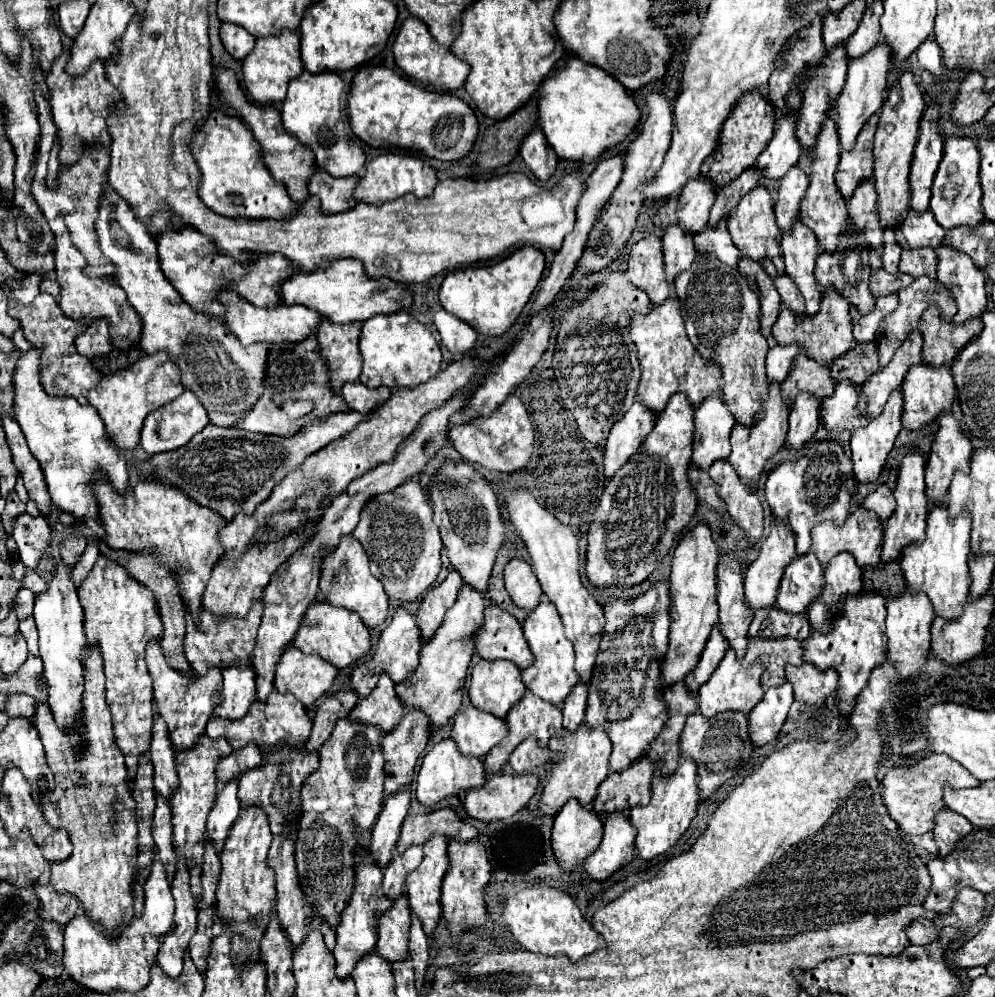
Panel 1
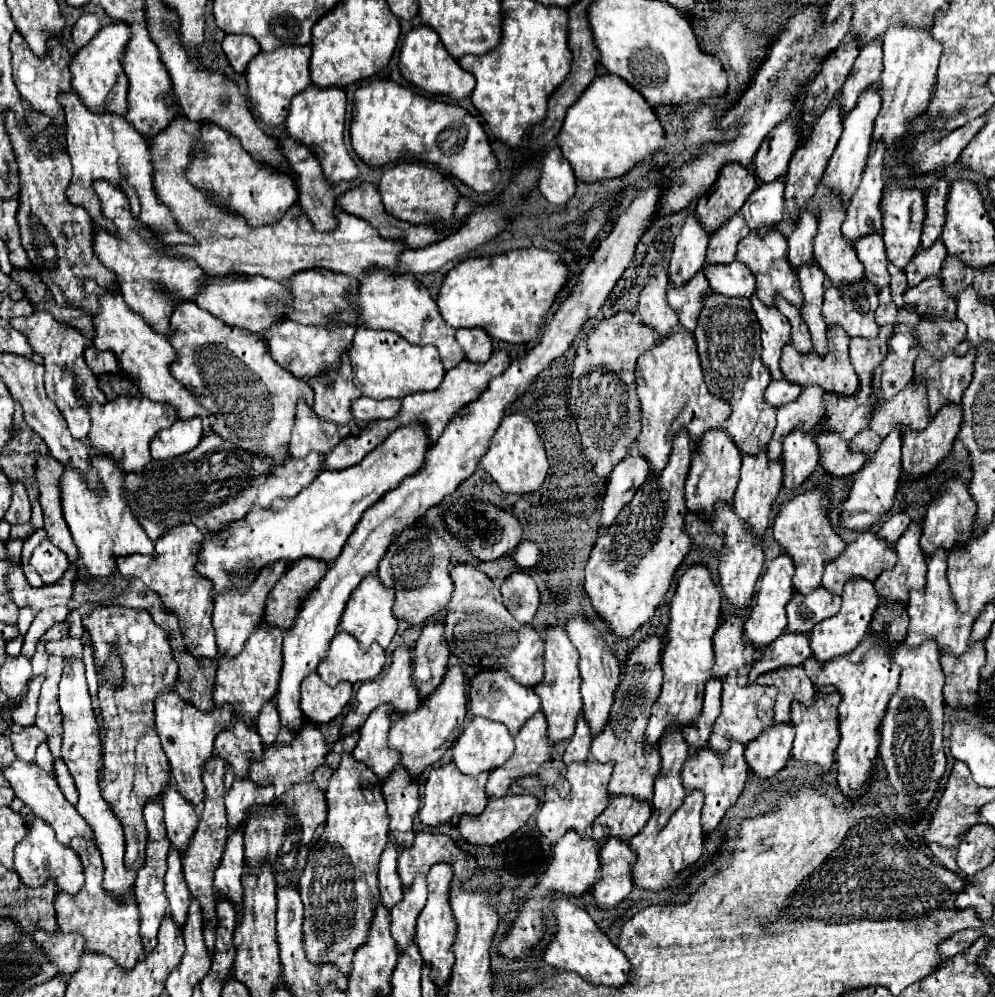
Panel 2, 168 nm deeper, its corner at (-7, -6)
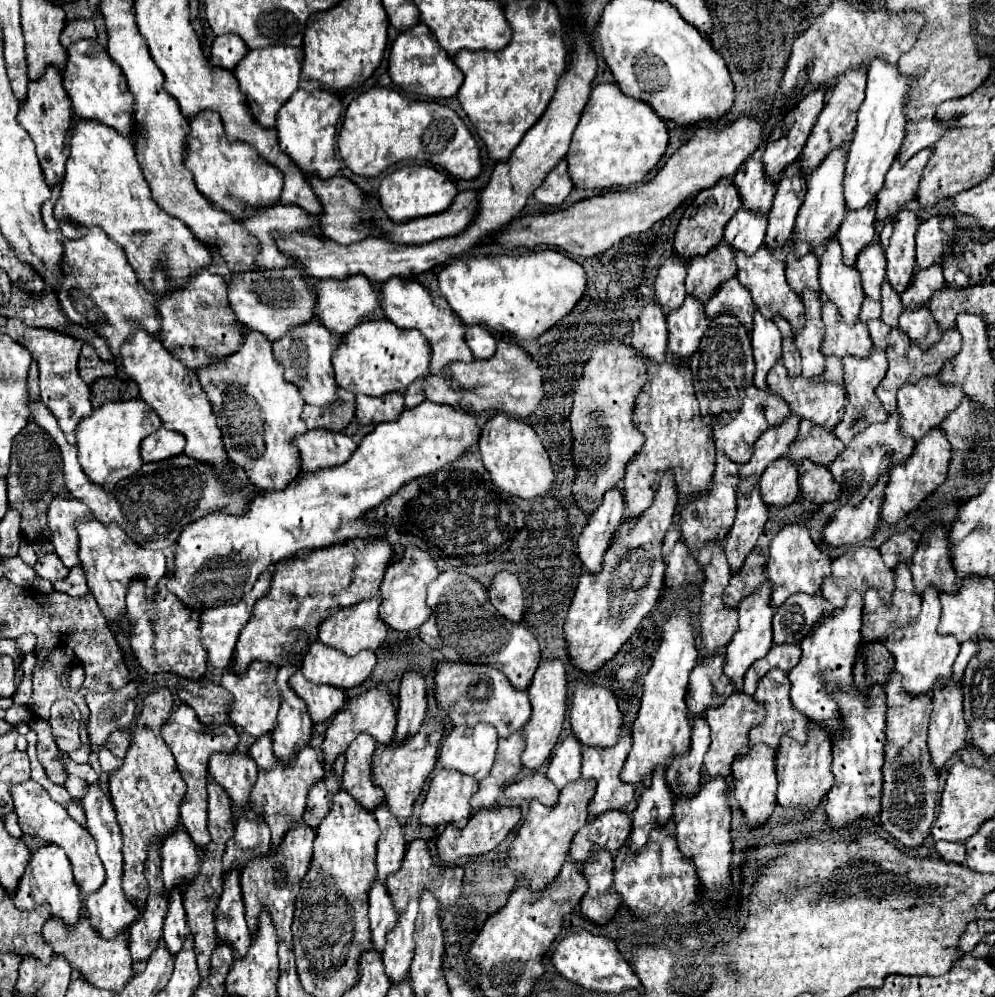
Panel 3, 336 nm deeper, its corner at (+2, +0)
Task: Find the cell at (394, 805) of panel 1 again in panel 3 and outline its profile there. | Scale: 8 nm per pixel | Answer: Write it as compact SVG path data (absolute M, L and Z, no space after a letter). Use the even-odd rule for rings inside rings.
M375 880L369 890L369 920L371 920L373 944L381 952L383 944L385 944L385 934L395 926L397 908L395 908L385 884L381 884L379 880Z

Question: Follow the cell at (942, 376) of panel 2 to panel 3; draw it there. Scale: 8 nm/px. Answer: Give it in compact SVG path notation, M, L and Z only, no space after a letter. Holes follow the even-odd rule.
M925 376L919 382L907 382L899 388L897 398L897 410L903 416L903 430L907 432L905 436L911 436L913 440L919 440L921 436L925 436L933 426L939 426L941 420L945 418L947 412L955 410L957 404L963 400L963 388L955 386L955 384L943 384L941 376Z

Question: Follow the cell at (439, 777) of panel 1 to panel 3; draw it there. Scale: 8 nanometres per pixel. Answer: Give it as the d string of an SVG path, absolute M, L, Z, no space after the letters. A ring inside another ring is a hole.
M437 770L429 782L429 790L419 804L419 822L431 828L441 824L457 824L463 828L471 814L471 796L477 788L475 778L453 772Z

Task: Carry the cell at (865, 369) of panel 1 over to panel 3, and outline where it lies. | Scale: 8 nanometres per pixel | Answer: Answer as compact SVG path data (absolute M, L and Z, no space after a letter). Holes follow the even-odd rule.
M801 420L799 434L793 440L787 456L793 458L797 464L801 464L805 458L831 464L831 460L835 460L835 456L839 456L843 448L845 444L835 436L833 430L821 428L811 420Z

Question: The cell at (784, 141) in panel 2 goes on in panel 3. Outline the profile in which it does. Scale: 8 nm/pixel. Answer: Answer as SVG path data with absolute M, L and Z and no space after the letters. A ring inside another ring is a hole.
M749 158L747 162L743 162L739 172L735 174L733 182L739 188L739 194L741 194L745 208L769 212L777 184L771 182L767 172L763 170L761 160Z

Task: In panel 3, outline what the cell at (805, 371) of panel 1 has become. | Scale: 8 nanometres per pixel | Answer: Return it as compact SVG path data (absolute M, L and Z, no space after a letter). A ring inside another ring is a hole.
M789 414L781 424L767 428L761 438L755 442L755 452L751 456L751 460L741 466L739 470L739 488L741 492L747 496L747 492L751 492L751 488L755 486L757 478L763 474L763 470L777 458L787 454L789 444L795 440L797 432L799 432L799 416Z

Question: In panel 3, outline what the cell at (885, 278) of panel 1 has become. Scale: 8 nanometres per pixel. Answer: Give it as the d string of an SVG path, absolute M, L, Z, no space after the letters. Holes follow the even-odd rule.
M881 318L869 320L867 324L869 324L869 336L873 340L875 350L885 350L887 346L893 346L897 354L907 354L907 348L911 342L905 332L901 332L899 328L887 326Z

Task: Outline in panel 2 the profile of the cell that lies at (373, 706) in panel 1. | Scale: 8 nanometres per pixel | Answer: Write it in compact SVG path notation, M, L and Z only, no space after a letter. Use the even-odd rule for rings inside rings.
M388 706L376 708L360 728L360 740L352 752L358 762L364 762L368 768L372 768L374 774L380 776L380 784L384 784L384 778L388 778L392 768L400 764L400 754L390 750L386 744L390 726L392 720Z

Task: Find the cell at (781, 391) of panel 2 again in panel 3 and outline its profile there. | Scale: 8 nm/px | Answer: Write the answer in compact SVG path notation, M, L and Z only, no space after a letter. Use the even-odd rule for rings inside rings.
M765 390L765 392L767 392L767 402L763 406L763 412L767 416L767 422L769 422L769 426L779 424L779 420L783 420L783 416L789 414L787 402L779 394L775 394L771 390Z

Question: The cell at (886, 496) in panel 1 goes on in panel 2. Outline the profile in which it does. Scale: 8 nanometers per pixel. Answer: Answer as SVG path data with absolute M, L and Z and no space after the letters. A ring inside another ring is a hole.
M904 512L900 514L892 514L888 516L888 520L882 524L882 530L878 532L878 538L888 542L890 546L894 546L898 540L900 540L900 534L904 534L904 530L910 526L912 518Z

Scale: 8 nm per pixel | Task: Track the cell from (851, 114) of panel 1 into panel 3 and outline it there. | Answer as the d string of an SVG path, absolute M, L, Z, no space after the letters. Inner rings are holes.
M843 142L837 148L833 148L807 178L805 202L799 210L797 224L795 224L795 232L799 232L799 254L801 256L803 256L803 252L811 252L813 246L825 244L837 232L839 224L843 222L843 214L845 214L843 176L845 176L847 150L849 150L849 142Z

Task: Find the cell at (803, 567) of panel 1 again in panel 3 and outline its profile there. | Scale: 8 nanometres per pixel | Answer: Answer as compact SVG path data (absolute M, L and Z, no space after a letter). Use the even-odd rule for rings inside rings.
M791 594L773 616L773 642L799 644L799 640L833 610L835 608L821 594Z

